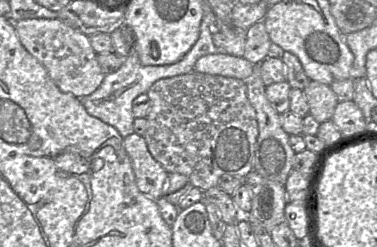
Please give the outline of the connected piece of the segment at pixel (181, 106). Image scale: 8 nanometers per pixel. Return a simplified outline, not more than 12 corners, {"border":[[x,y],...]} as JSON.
{"border":[[199,72],[147,91],[148,150],[207,191],[245,179],[246,82]]}

